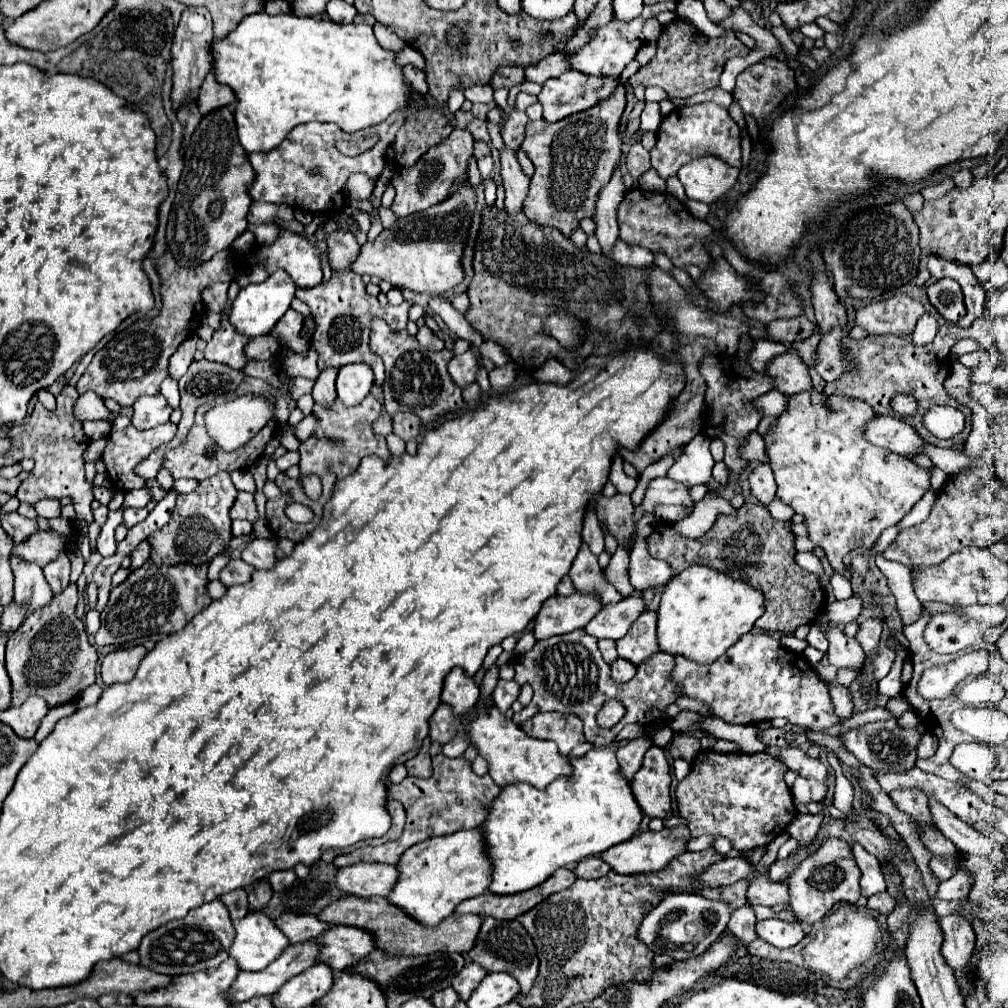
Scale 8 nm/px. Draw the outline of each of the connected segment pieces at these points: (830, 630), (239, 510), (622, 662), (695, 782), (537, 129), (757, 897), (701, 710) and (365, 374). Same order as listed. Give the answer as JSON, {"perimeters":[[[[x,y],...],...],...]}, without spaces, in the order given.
{"perimeters":[[[[827,624],[825,628],[825,638],[829,642],[829,650],[827,650],[827,658],[833,666],[837,668],[861,668],[861,660],[865,658],[865,654],[861,652],[861,644],[855,638],[849,638],[843,634],[841,628]]],[[[239,492],[233,508],[231,508],[231,518],[241,518],[241,520],[249,520],[255,522],[257,520],[257,506],[255,506],[255,498],[249,492]]],[[[617,658],[613,664],[611,664],[611,676],[615,682],[629,682],[637,672],[637,666],[625,658]]],[[[699,752],[693,760],[691,772],[677,784],[675,798],[679,806],[679,814],[689,820],[689,830],[693,836],[725,836],[733,840],[735,850],[759,848],[771,844],[781,832],[787,830],[789,822],[797,816],[797,808],[793,804],[793,796],[783,780],[787,766],[777,758],[761,752],[761,754],[721,754],[721,752]]],[[[625,86],[617,88],[613,98],[589,112],[573,114],[561,122],[527,122],[527,132],[521,148],[535,164],[529,196],[525,200],[525,216],[537,226],[549,226],[561,230],[565,238],[571,238],[579,228],[579,220],[593,218],[595,202],[603,186],[611,180],[615,166],[621,158],[621,136],[617,132],[619,118],[625,108]]],[[[759,872],[759,880],[755,880],[747,890],[749,904],[763,904],[763,906],[787,906],[789,908],[789,886],[787,884],[773,884],[765,878],[765,872]]],[[[687,696],[677,698],[675,704],[678,705],[681,710],[691,710],[701,715],[709,714],[709,709],[707,708],[707,706],[701,704],[700,702],[697,702],[696,700],[692,700]]],[[[347,364],[337,374],[337,398],[345,406],[357,406],[373,386],[373,372],[367,364]]]]}

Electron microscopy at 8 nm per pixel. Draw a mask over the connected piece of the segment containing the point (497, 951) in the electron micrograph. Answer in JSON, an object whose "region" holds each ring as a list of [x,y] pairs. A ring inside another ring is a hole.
{"region":[[[485,916],[483,926],[477,934],[475,946],[469,952],[469,956],[473,962],[481,964],[487,972],[509,972],[511,976],[515,976],[519,980],[521,994],[529,994],[533,980],[537,976],[539,960],[537,960],[535,944],[533,944],[529,932],[517,920],[497,920],[493,916]]]}

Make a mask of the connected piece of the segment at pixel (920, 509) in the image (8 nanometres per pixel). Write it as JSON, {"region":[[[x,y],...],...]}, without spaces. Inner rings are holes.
{"region":[[[933,490],[925,492],[925,496],[923,496],[923,498],[913,506],[913,510],[911,510],[903,520],[901,520],[901,530],[913,528],[913,526],[917,526],[917,524],[925,522],[925,520],[927,520],[927,516],[929,516],[929,512],[931,512],[931,508],[933,508],[935,498],[937,498],[937,494],[935,494]]]}

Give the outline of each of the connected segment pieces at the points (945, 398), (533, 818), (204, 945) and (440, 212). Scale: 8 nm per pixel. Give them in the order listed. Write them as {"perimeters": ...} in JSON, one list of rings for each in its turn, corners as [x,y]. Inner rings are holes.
{"perimeters":[[[[979,318],[975,320],[975,324],[971,324],[969,328],[961,328],[955,324],[943,324],[935,336],[935,340],[927,346],[913,346],[907,338],[903,336],[877,336],[877,334],[869,334],[863,340],[851,340],[851,338],[843,338],[843,350],[845,350],[845,358],[849,358],[855,368],[841,374],[841,378],[837,378],[835,382],[829,382],[825,386],[827,394],[833,392],[845,392],[847,396],[855,396],[861,398],[865,402],[869,402],[873,406],[873,410],[877,414],[885,414],[885,416],[897,416],[891,406],[889,400],[899,394],[913,394],[921,400],[919,404],[919,412],[913,418],[905,418],[909,424],[913,424],[913,428],[919,430],[919,436],[923,436],[925,440],[929,440],[929,444],[933,446],[941,446],[941,448],[953,448],[957,444],[965,444],[969,432],[971,432],[971,410],[963,404],[959,404],[955,398],[951,398],[945,388],[943,388],[943,380],[949,376],[949,350],[951,346],[961,340],[961,338],[975,338],[981,346],[985,346],[989,342],[989,320],[987,318]],[[931,406],[953,406],[957,410],[961,410],[965,414],[965,430],[953,439],[935,438],[925,426],[923,426],[923,416]]],[[[611,746],[593,748],[581,758],[571,758],[571,774],[551,782],[545,790],[529,784],[511,784],[501,790],[501,796],[491,804],[491,816],[483,822],[485,842],[489,842],[489,856],[493,860],[493,880],[489,890],[497,894],[515,894],[537,884],[543,884],[557,868],[573,866],[585,856],[595,856],[607,848],[633,838],[639,832],[643,810],[639,808],[629,780],[623,776],[615,750]]],[[[215,898],[213,902],[207,902],[199,908],[189,910],[189,914],[181,920],[173,920],[171,924],[159,926],[153,932],[149,932],[139,946],[141,954],[141,966],[169,974],[169,976],[181,976],[181,974],[191,974],[199,970],[209,970],[217,968],[221,962],[229,958],[229,948],[235,940],[235,928],[229,916],[227,906]]],[[[463,184],[445,202],[425,212],[399,218],[389,230],[383,230],[375,242],[361,246],[351,270],[357,274],[379,276],[395,288],[407,288],[417,294],[441,296],[451,292],[465,278],[461,260],[475,208],[477,194],[471,184]]]]}

